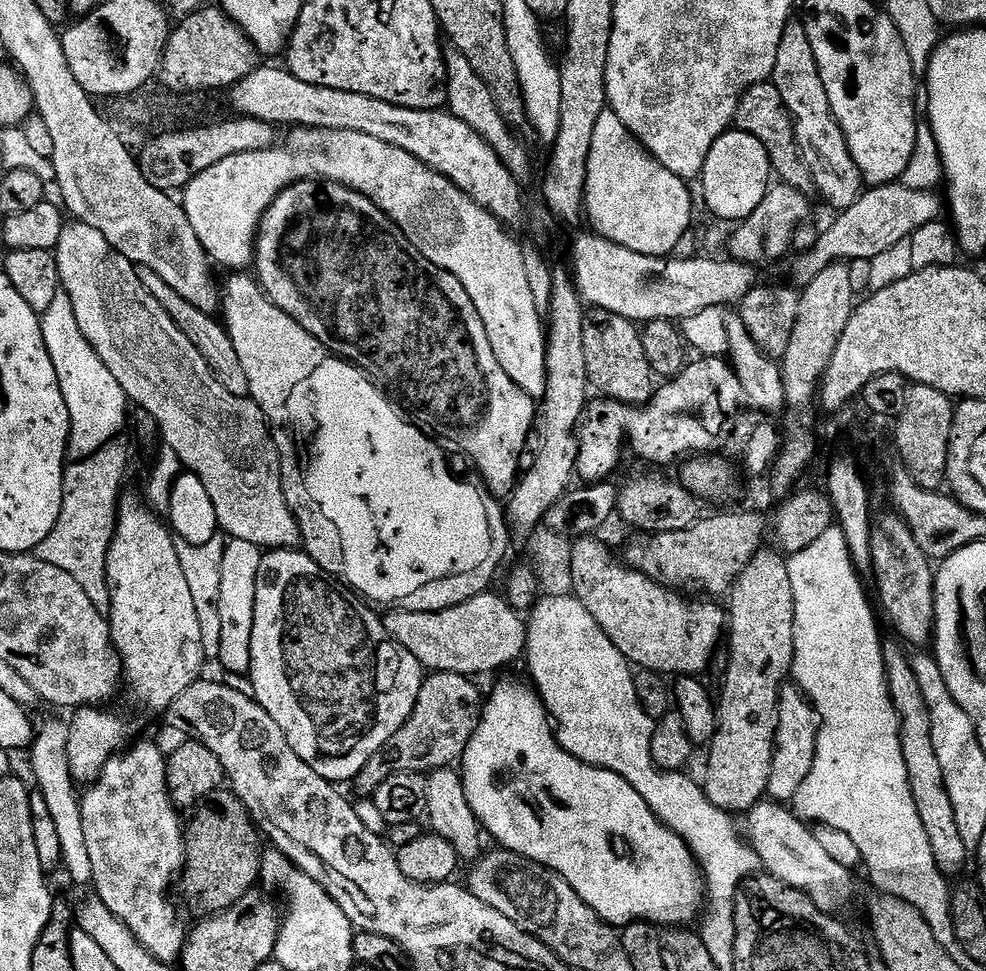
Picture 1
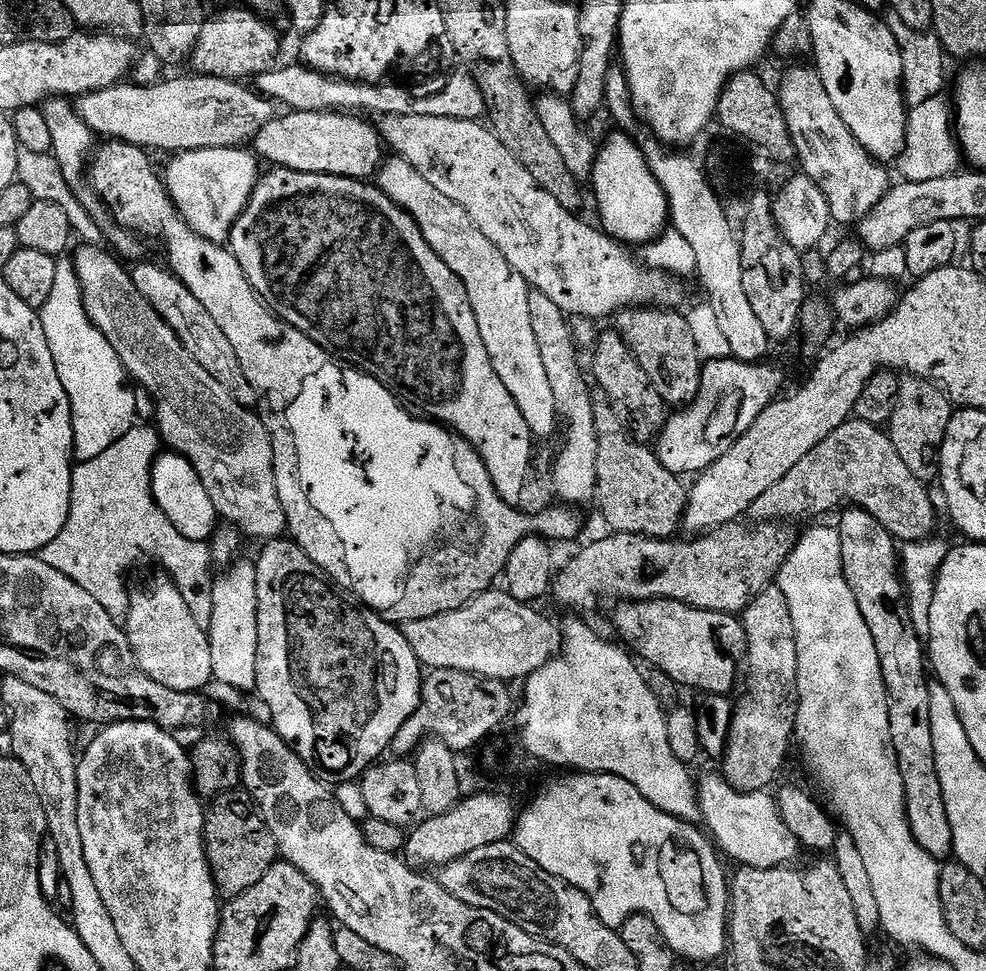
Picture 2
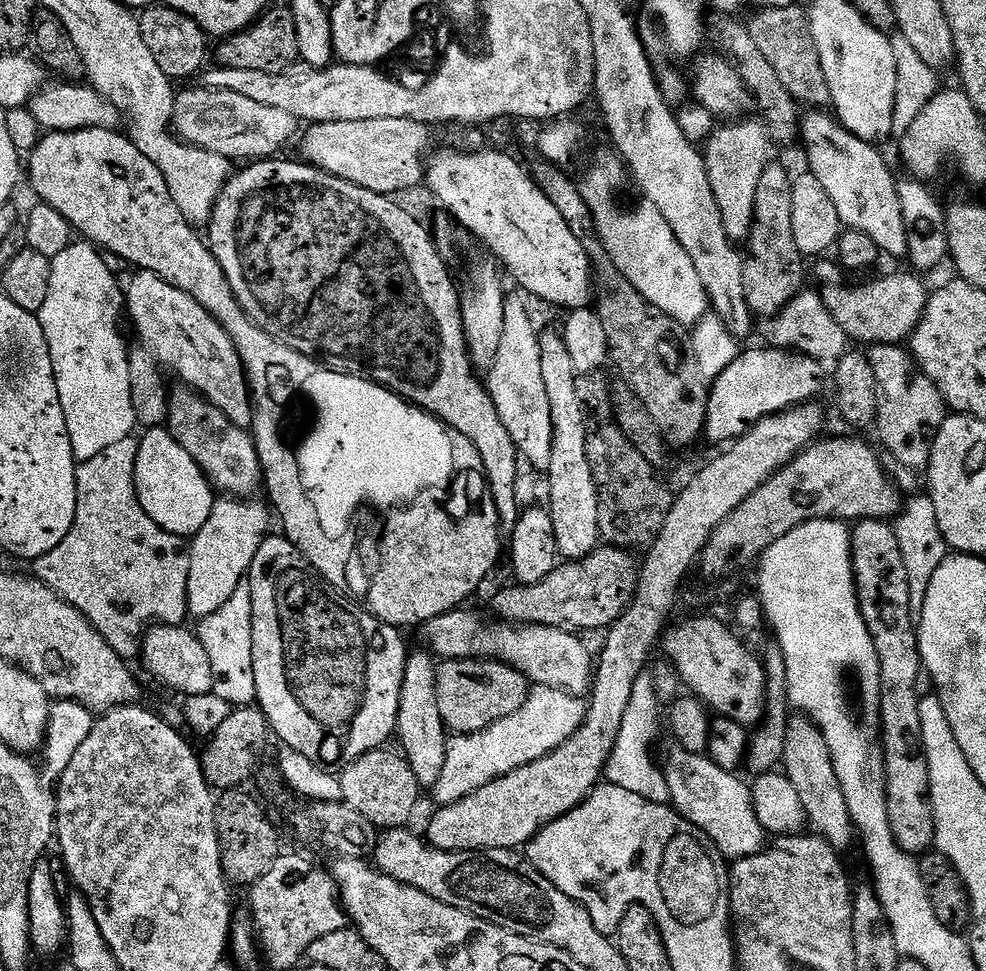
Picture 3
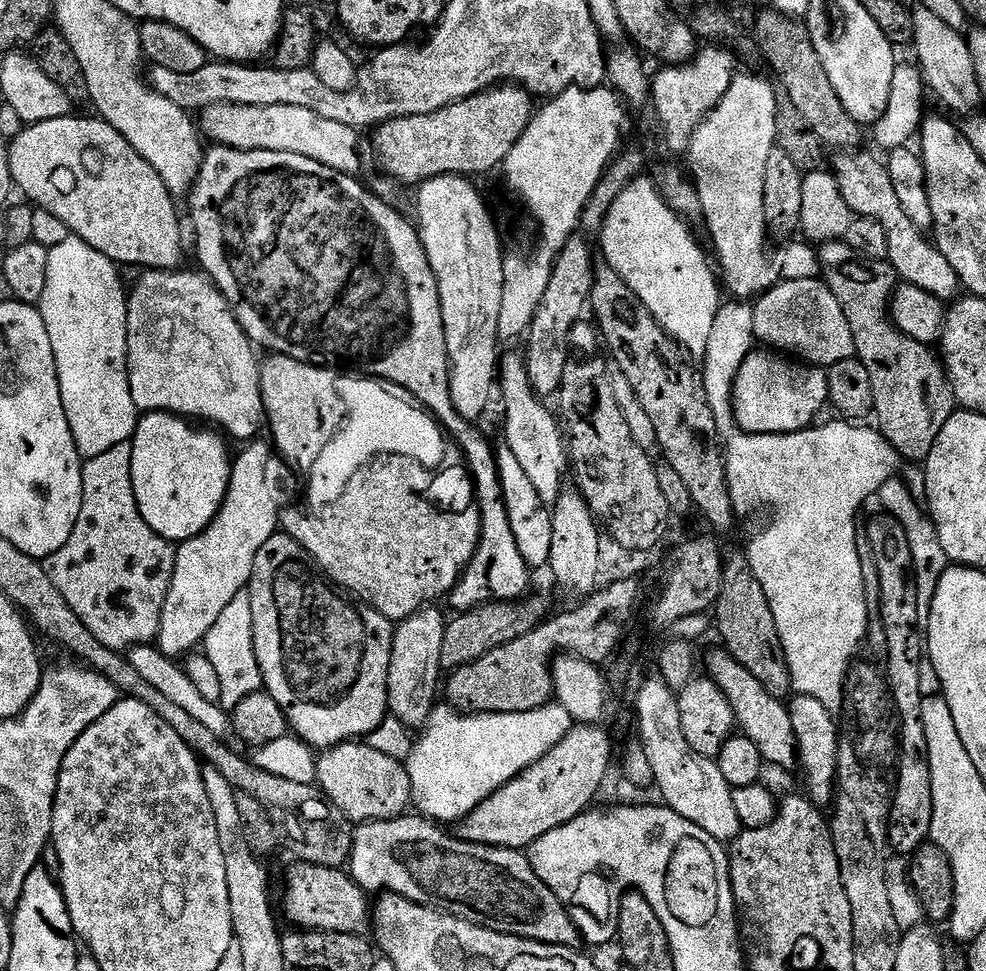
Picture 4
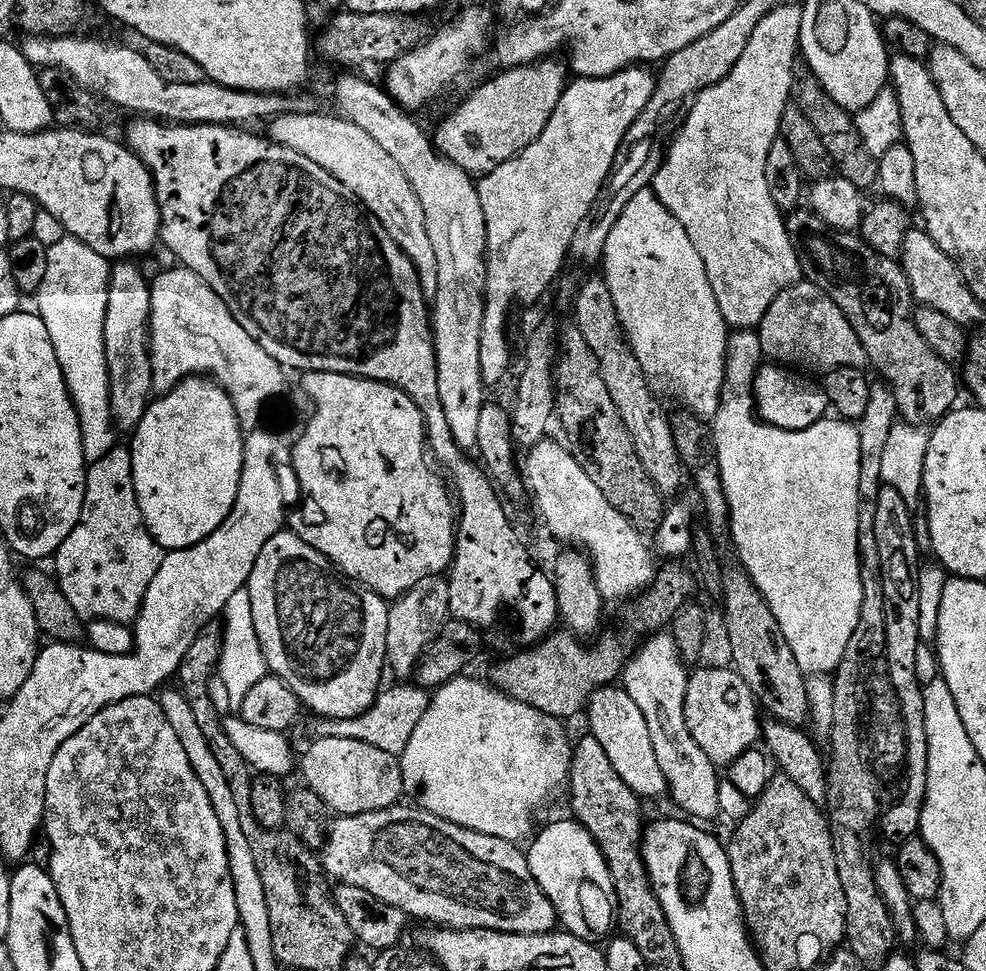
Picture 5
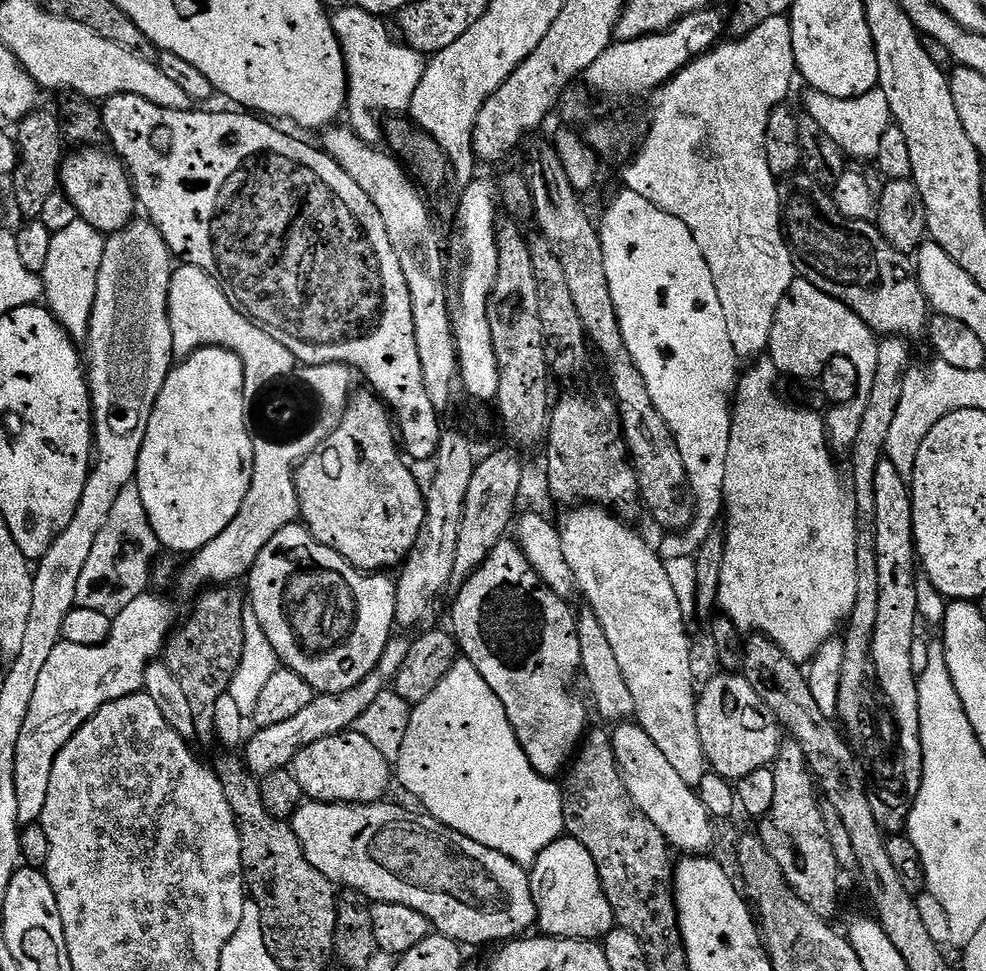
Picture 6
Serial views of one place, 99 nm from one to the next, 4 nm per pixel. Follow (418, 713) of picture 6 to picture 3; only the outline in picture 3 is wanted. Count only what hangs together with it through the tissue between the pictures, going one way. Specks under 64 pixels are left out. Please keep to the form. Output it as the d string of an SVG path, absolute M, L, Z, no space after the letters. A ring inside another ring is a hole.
M537 684L529 691L522 710L514 710L514 714L480 732L453 735L448 741L446 766L442 766L442 774L434 785L435 803L456 802L466 794L486 786L491 780L510 774L518 766L526 766L550 754L580 729L585 711L586 704L581 697Z

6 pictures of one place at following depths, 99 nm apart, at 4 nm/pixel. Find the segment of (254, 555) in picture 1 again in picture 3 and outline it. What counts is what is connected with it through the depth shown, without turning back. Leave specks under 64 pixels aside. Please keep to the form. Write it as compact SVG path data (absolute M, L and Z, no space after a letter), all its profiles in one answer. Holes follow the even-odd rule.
M240 584L218 610L199 621L198 635L206 654L210 654L210 666L214 670L214 692L233 706L248 706L256 699L254 682L254 642L252 641L252 615L254 606L250 598L250 586Z

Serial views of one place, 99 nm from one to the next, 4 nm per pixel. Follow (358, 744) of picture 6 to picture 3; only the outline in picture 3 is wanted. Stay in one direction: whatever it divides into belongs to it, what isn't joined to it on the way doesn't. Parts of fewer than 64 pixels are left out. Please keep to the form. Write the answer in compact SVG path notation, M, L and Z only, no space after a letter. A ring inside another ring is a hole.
M377 750L367 752L339 773L343 802L364 814L380 830L402 828L416 812L422 786L403 755Z

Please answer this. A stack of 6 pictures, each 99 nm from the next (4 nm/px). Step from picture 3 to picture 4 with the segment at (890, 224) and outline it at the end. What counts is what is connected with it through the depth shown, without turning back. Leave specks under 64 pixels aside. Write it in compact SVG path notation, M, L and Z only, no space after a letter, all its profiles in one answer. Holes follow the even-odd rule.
M864 150L857 151L855 154L840 154L836 157L838 158L836 168L834 167L834 175L842 190L842 198L846 198L846 206L850 206L856 216L874 218L878 222L882 222L882 230L886 230L886 242L890 245L887 261L896 271L897 277L903 283L918 286L918 290L926 290L926 294L934 294L939 300L955 301L958 296L956 291L961 291L962 288L960 276L954 270L954 266L950 266L950 262L946 262L944 255L936 249L935 243L925 233L920 232L918 226L914 226L914 222L910 222L910 218L906 218L906 214L902 210L902 202L898 202L898 194L894 194L894 182L890 182L887 167L881 161L879 164L874 157L867 156Z

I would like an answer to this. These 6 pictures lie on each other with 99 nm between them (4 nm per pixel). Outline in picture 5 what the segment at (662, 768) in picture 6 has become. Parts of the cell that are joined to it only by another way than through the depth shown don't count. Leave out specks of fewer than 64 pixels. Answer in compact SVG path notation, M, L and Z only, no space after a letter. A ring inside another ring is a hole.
M623 686L599 688L588 699L587 716L587 731L594 738L598 738L598 746L606 750L610 766L618 770L618 778L622 778L622 782L630 786L635 796L648 801L668 792L668 783L658 766L658 757L654 754L654 742L650 742L650 726L646 726L646 714L638 710L634 698L630 698Z

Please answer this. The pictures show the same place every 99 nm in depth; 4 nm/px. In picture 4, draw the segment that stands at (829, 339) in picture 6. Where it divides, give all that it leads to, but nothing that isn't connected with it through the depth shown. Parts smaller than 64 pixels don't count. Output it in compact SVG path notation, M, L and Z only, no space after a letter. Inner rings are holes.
M823 279L781 280L779 284L784 292L773 288L770 294L756 300L752 309L754 337L759 343L760 340L764 343L761 345L779 350L806 365L816 365L825 370L838 361L855 357L856 347L846 322L846 314L842 314L838 298L834 298Z

